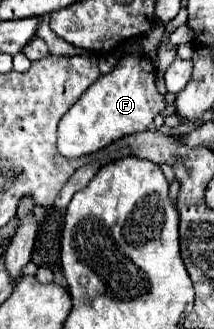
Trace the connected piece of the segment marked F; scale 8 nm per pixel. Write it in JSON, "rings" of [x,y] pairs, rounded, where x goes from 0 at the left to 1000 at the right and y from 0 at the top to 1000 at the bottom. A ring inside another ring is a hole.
{"rings":[[[584,170],[556,182],[537,213],[463,231],[453,249],[435,249],[285,359],[266,395],[266,456],[322,486],[472,462],[603,407],[696,395],[715,359],[771,334],[771,322],[771,292],[724,267],[724,201],[706,182]]]}

